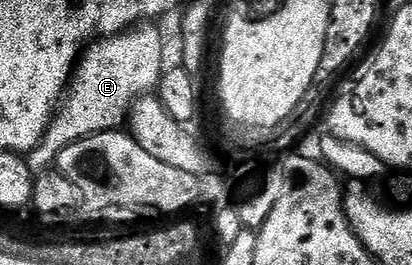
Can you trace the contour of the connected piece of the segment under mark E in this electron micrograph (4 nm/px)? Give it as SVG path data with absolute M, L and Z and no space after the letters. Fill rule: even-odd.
M144 22L117 36L96 39L82 53L71 77L69 91L61 107L51 117L51 125L43 141L25 159L32 173L43 174L55 159L73 142L98 132L114 132L128 119L132 104L141 96L154 93L163 76L161 34L154 23Z

